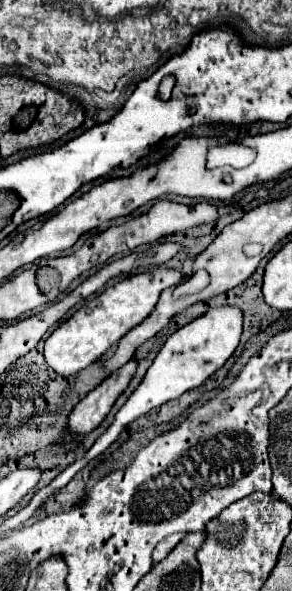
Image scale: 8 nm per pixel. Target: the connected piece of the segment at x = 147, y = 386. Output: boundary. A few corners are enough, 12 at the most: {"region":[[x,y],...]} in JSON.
{"region":[[215,307],[175,331],[95,445],[35,491],[41,503],[147,411],[201,387],[233,355],[237,307]]}

